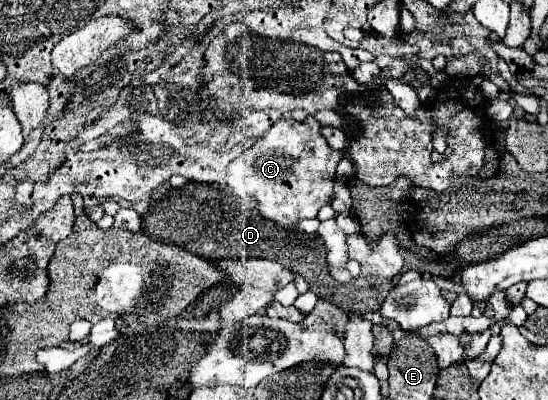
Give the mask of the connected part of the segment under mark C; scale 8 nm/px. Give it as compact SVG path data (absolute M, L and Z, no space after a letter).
M306 117L304 121L288 121L288 119L284 119L284 121L278 121L278 123L274 123L274 127L270 127L262 137L250 137L256 138L256 142L252 147L242 147L242 151L226 165L226 169L224 169L224 177L220 179L220 181L216 181L216 183L225 183L227 193L232 193L232 195L236 195L236 197L240 197L240 201L250 201L253 205L257 202L260 213L262 213L262 217L266 217L266 219L270 219L270 221L274 221L274 223L278 223L278 225L292 225L292 227L296 227L296 223L300 221L300 219L314 219L316 215L318 215L318 209L322 207L322 205L326 205L328 203L328 199L330 199L330 195L332 195L332 187L334 187L334 181L336 181L336 167L338 167L338 163L342 161L342 157L344 157L344 153L342 151L336 151L336 149L332 149L330 145L328 145L328 141L322 137L322 133L320 133L320 123L314 119L314 117Z

